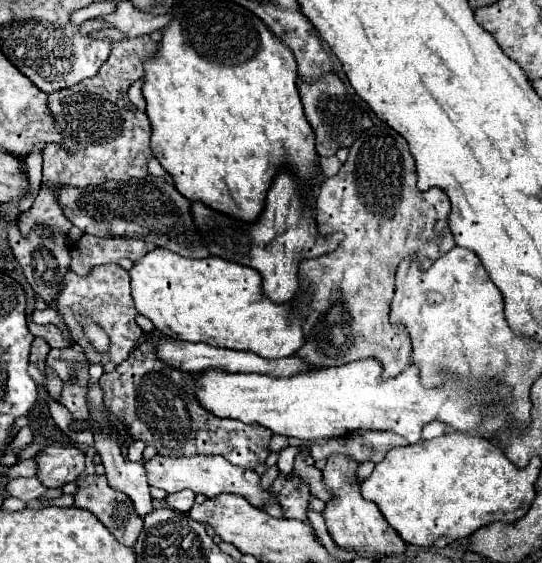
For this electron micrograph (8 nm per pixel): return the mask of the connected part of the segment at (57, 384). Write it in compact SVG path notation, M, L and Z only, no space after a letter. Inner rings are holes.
M47 367L45 373L47 373L47 379L49 379L49 383L47 383L47 391L49 391L49 395L51 395L53 401L59 401L57 397L59 397L61 391L63 391L63 383L61 383L61 379L57 377L57 373L55 373L53 369Z

